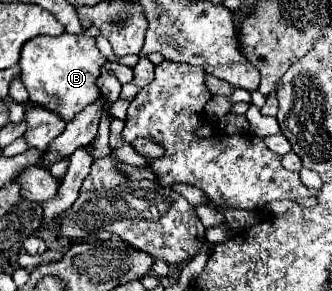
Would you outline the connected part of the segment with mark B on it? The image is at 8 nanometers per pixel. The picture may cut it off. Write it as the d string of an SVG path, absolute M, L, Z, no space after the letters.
M63 33L59 37L39 35L25 43L21 51L21 81L25 83L31 103L45 107L57 113L65 123L69 123L77 113L81 113L87 105L99 99L97 77L101 75L101 67L107 59L97 49L97 43L91 35L69 35Z

